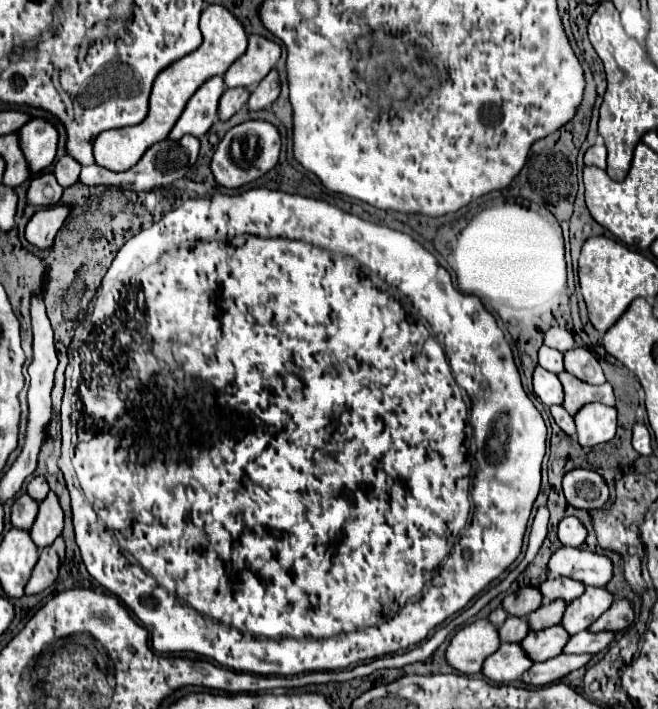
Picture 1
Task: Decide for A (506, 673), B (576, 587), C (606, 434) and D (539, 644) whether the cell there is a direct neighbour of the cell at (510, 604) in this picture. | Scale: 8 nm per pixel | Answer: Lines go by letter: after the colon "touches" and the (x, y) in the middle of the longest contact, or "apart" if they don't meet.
A: apart
B: touches (541, 595)
C: apart
D: apart

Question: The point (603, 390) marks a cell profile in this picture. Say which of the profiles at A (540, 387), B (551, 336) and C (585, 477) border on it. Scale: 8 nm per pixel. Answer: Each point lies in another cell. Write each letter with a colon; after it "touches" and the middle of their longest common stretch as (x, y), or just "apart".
A: touches (561, 386)
B: apart
C: apart

